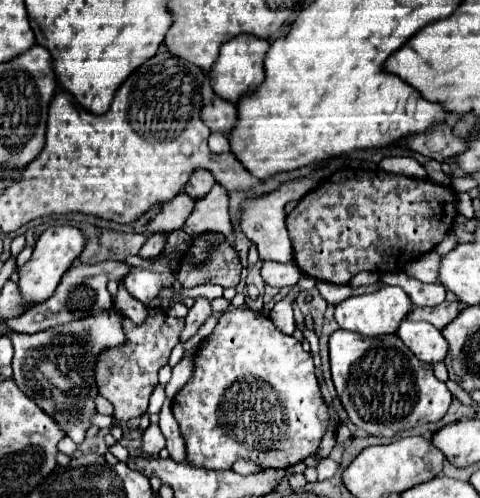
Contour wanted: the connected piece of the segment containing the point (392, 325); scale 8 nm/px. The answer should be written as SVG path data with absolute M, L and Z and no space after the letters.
M382 286L376 292L350 296L344 302L336 304L334 318L344 330L360 332L362 336L378 336L378 334L394 334L398 330L398 324L406 318L410 310L412 310L412 302L400 286Z

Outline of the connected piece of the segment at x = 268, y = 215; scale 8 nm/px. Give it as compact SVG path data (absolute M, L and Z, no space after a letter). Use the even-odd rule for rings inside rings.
M314 174L314 176L304 176L298 180L292 180L284 186L280 186L278 190L258 198L258 200L250 200L242 206L242 216L240 216L240 228L242 232L256 244L258 252L260 252L260 260L276 260L276 262L294 262L292 258L292 242L288 238L288 230L286 230L286 212L284 206L290 200L300 200L306 192L310 192L318 180L322 178L322 174Z

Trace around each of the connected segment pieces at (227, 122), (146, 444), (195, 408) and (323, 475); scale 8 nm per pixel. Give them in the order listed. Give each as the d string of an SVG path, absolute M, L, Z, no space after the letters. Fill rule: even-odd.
M214 98L210 106L202 106L202 120L212 132L230 134L238 122L238 110L234 104Z
M150 424L142 436L142 454L144 456L158 456L158 452L164 448L164 436L158 428L158 424Z
M234 308L230 312L224 312L220 318L218 318L218 324L214 328L214 332L210 334L208 342L198 350L196 354L196 368L194 368L194 374L192 378L188 380L188 384L174 396L172 400L172 412L174 412L174 418L180 426L180 432L182 432L182 438L186 442L186 456L188 456L188 462L196 468L204 468L204 470L230 470L232 464L238 460L238 458L244 458L244 460L252 460L256 464L260 464L262 468L290 468L294 466L296 462L304 460L306 456L314 454L320 446L320 440L322 436L326 434L326 424L328 424L328 406L326 402L322 402L322 394L320 394L320 384L316 380L316 374L314 374L314 362L312 362L312 354L306 352L302 348L302 344L294 338L294 336L288 336L284 332L280 332L272 322L270 318L254 312L254 310L248 310L248 308Z
M326 458L317 465L318 481L331 478L337 471L339 464L330 458Z

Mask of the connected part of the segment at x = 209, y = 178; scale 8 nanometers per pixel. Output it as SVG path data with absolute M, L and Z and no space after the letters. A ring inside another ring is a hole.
M194 170L188 184L184 186L184 192L190 194L194 200L198 200L210 192L212 184L214 184L214 176L208 170Z

